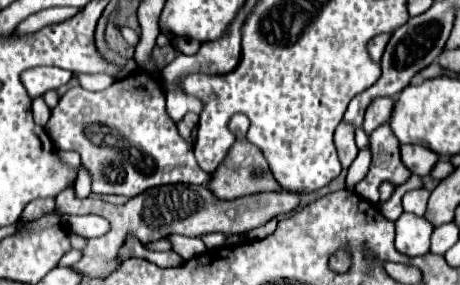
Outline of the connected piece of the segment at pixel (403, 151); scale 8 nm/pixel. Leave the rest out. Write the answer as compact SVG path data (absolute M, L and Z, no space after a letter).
M400 144L400 156L404 166L418 176L426 176L432 172L434 164L438 162L438 154L430 152L430 148L420 144Z

